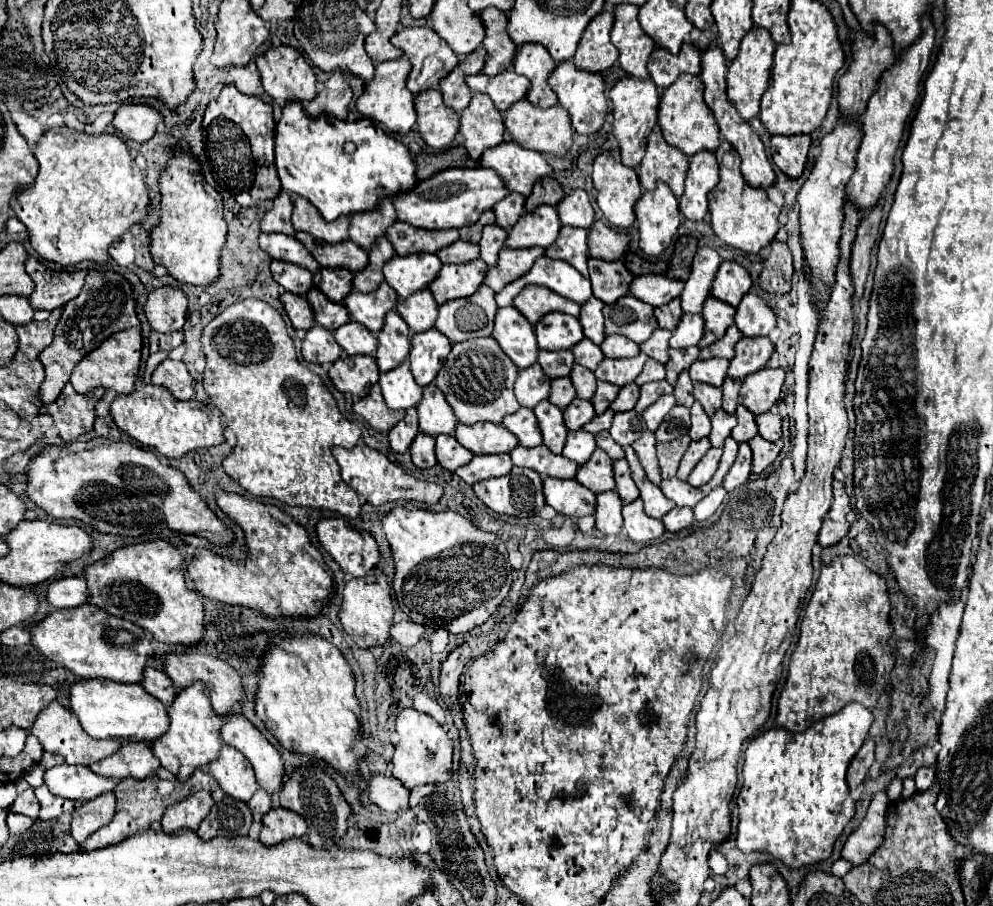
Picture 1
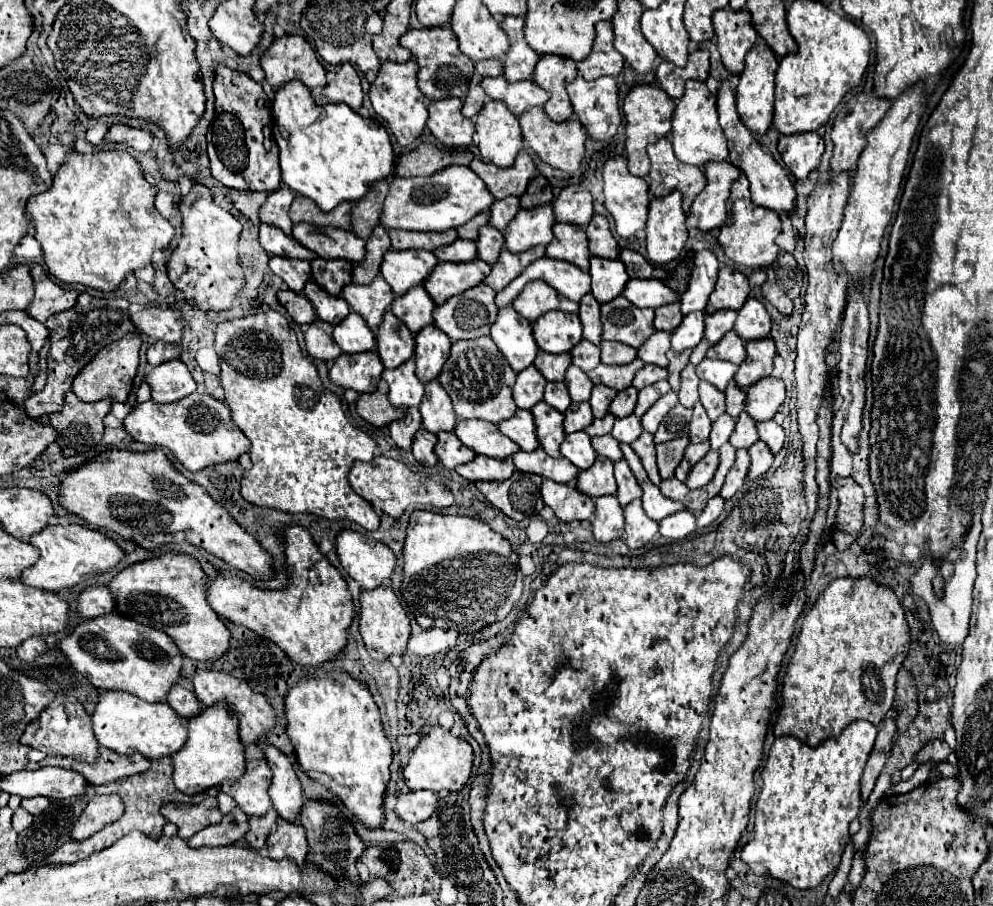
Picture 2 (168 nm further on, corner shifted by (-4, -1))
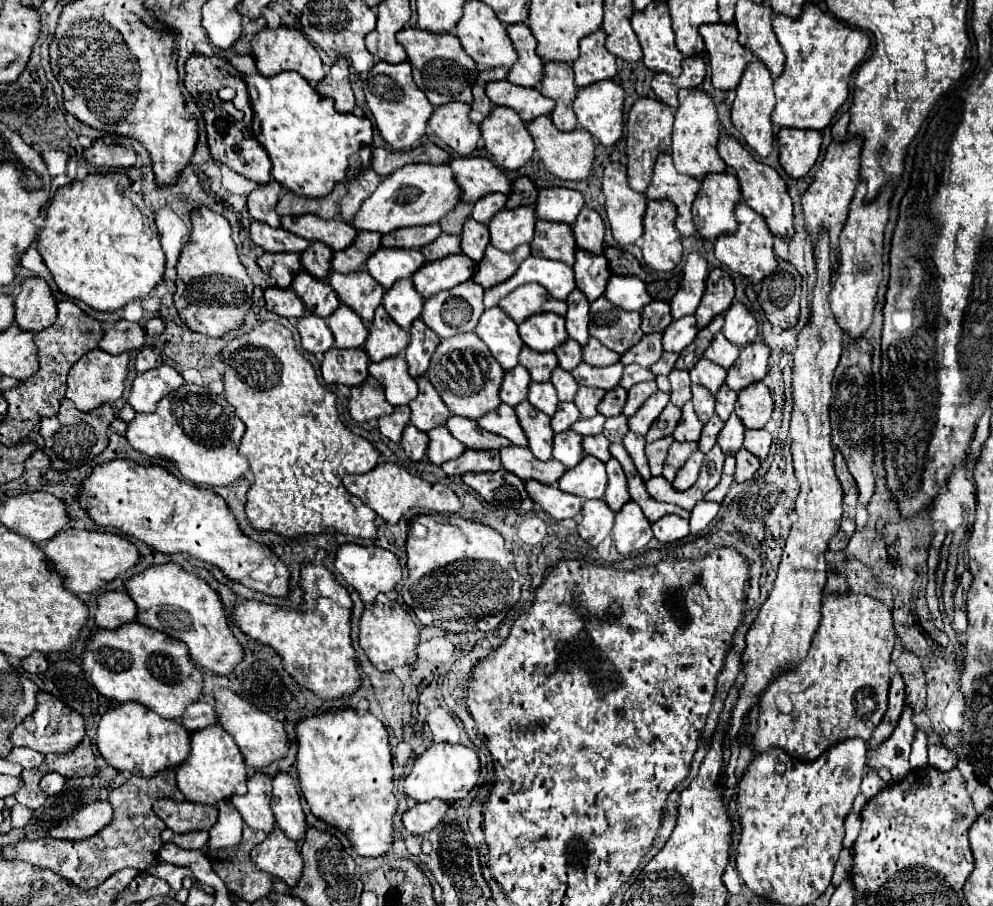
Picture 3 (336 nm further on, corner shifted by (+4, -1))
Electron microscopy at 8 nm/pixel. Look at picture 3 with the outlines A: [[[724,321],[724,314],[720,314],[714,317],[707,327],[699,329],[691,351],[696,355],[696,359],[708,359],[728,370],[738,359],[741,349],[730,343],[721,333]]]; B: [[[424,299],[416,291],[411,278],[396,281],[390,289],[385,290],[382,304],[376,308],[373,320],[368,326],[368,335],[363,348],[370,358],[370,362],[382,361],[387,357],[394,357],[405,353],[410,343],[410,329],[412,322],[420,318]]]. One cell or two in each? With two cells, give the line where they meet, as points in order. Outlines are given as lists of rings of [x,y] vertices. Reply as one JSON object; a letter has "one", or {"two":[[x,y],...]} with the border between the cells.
{"A":{"two":[[720,332],[713,337],[702,354],[703,357]]},"B":{"two":[[381,304],[387,314],[397,324],[409,331]]}}

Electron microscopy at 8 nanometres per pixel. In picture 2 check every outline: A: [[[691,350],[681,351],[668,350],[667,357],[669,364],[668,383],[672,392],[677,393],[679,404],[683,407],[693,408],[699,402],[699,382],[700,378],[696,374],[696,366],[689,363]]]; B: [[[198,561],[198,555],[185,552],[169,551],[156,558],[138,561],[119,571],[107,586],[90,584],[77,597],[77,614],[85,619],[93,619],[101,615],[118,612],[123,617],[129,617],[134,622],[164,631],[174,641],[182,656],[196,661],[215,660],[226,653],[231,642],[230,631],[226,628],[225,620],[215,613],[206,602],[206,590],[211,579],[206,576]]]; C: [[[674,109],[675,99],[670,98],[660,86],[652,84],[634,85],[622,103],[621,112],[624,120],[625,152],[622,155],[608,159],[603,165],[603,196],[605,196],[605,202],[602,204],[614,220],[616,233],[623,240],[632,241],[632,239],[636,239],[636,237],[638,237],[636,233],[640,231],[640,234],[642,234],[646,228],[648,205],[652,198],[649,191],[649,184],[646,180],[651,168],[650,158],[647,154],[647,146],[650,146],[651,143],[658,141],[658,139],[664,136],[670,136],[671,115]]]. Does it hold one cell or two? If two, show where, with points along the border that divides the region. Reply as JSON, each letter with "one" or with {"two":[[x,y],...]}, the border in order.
{"A":{"two":[[689,363],[680,373],[680,383],[677,392]]},"B":{"two":[[107,585],[114,601],[115,611]]},"C":{"two":[[624,153],[627,168],[637,176],[642,176],[645,179]]}}

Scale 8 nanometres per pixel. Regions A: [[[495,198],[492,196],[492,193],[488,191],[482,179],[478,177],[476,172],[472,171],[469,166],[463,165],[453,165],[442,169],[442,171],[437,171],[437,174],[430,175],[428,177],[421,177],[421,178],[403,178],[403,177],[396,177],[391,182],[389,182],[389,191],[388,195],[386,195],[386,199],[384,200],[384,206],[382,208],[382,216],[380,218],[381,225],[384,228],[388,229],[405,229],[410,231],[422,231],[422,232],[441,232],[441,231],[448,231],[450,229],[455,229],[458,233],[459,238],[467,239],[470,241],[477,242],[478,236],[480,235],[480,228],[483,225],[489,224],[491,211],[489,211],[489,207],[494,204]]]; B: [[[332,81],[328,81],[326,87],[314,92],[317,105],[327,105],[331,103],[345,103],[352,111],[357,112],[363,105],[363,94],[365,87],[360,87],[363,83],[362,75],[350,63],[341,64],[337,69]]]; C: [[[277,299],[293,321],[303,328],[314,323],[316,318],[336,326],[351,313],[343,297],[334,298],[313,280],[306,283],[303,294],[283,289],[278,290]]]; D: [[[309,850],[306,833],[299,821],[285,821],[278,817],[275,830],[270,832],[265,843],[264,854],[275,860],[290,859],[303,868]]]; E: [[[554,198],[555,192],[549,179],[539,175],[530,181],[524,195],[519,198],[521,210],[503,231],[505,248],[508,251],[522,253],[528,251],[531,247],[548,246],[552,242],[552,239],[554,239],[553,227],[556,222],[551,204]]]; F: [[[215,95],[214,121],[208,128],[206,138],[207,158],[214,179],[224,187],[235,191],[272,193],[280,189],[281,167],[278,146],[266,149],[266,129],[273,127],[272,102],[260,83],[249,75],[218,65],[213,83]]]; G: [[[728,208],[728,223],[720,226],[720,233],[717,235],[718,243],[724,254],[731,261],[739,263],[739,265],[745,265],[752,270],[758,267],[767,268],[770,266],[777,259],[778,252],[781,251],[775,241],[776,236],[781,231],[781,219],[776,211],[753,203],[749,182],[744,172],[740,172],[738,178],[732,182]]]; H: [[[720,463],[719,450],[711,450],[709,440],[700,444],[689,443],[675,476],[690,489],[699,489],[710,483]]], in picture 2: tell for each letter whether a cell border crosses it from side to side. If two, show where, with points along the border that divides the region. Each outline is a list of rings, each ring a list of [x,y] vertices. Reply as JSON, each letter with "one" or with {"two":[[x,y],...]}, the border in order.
{"A":{"two":[[488,209],[485,208],[478,212],[456,228]]},"B":"one","C":{"two":[[303,293],[311,303],[317,317]]},"D":"one","E":{"two":[[550,204],[544,203],[531,208],[521,209]]},"F":"one","G":"one","H":{"two":[[710,449],[690,469],[685,481]]}}

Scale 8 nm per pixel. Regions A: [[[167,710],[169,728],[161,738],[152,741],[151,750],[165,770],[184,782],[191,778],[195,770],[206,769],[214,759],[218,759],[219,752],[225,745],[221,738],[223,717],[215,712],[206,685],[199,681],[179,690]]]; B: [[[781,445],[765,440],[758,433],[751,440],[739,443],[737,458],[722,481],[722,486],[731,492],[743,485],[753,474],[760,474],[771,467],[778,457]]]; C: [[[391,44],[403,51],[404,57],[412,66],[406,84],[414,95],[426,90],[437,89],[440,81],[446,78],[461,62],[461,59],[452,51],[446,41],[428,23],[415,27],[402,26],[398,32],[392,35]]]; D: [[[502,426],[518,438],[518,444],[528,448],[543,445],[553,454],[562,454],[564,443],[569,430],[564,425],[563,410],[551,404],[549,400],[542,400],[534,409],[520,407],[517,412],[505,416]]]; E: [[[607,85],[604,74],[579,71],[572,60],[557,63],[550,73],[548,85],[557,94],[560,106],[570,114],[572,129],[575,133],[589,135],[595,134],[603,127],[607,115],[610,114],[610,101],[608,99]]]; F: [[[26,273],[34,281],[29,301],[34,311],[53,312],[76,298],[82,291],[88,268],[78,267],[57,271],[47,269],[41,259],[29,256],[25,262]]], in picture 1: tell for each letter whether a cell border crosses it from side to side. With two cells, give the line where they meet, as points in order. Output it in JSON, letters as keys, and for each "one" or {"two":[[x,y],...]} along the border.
{"A":"one","B":{"two":[[748,443],[752,454],[751,472]]},"C":"one","D":{"two":[[533,409],[532,411],[541,434],[542,444]]},"E":"one","F":"one"}

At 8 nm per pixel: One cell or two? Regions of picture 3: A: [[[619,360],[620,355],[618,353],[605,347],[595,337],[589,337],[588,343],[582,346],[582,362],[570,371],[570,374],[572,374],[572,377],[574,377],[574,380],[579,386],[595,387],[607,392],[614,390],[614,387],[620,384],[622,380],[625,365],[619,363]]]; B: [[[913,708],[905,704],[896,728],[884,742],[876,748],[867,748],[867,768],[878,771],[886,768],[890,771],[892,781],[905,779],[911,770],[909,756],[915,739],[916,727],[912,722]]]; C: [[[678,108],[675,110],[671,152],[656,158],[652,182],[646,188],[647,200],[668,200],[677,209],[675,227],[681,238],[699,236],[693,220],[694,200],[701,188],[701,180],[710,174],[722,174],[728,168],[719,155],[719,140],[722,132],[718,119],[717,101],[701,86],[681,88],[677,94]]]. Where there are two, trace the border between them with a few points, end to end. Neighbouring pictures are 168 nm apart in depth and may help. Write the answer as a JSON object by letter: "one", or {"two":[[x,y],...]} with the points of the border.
{"A":{"two":[[582,362],[594,365],[607,365],[618,362]]},"B":"one","C":{"two":[[669,153],[673,166],[679,172],[700,180]]}}

